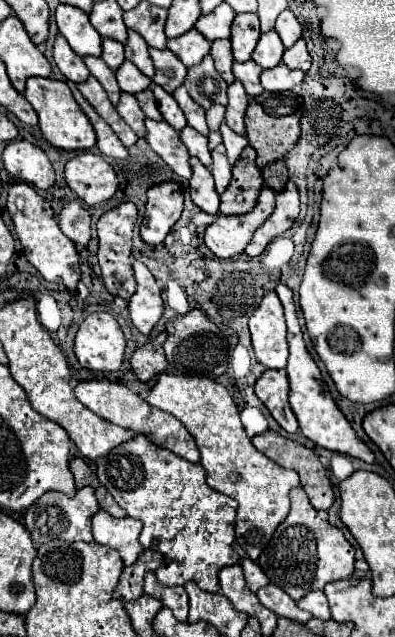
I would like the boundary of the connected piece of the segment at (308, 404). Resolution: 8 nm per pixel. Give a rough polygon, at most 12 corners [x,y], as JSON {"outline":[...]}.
{"outline":[[292,291],[288,323],[290,407],[316,445],[374,463],[308,353]]}

